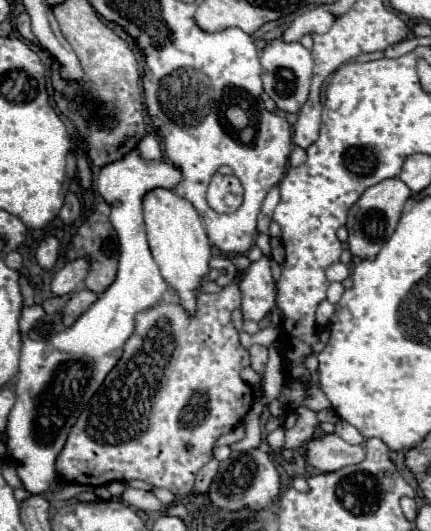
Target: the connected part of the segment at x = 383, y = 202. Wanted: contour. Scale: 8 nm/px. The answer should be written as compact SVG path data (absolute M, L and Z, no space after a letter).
M396 177L384 179L372 187L368 187L348 213L346 229L348 229L350 253L360 259L374 259L378 255L380 247L390 239L392 231L396 229L404 203L408 201L410 195L412 195L412 191L408 191L408 187L404 187L404 183L400 183L400 179L396 179Z

